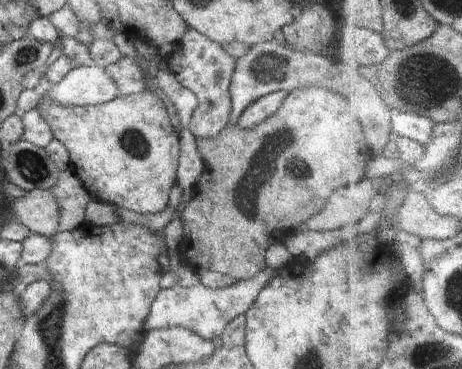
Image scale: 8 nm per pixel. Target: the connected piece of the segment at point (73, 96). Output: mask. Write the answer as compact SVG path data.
M96 64L70 69L68 73L64 75L64 79L58 81L56 84L52 84L52 87L48 89L46 95L44 95L44 99L50 99L52 103L62 105L62 107L96 106L118 97L116 81L104 71L102 66Z

